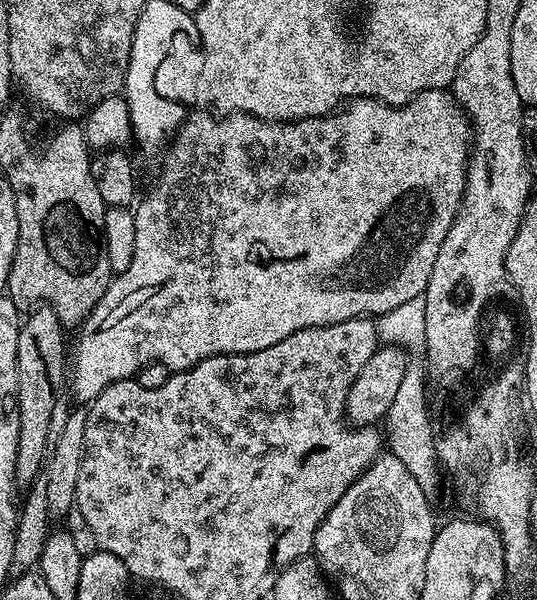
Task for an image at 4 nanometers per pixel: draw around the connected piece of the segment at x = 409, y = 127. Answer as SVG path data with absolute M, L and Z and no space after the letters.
M448 89L444 90L424 90L421 94L416 94L411 101L402 106L389 106L385 102L380 102L374 98L354 98L342 105L340 109L331 114L324 114L322 118L298 118L296 122L265 122L262 118L252 118L249 114L232 113L228 116L218 116L213 112L193 112L181 123L177 133L173 135L167 149L164 151L163 159L165 163L161 166L161 175L157 178L157 183L149 190L149 195L145 199L142 197L136 203L133 210L135 220L135 256L131 256L131 265L127 272L116 275L110 281L107 292L95 304L95 308L89 317L81 323L79 333L81 336L77 340L77 351L71 354L71 391L74 399L78 403L88 404L94 402L111 384L121 382L124 378L133 378L147 364L158 362L168 366L170 371L190 370L195 364L199 364L208 358L214 358L220 354L250 354L259 352L263 348L271 348L271 344L279 344L279 340L287 340L300 330L306 330L312 326L330 326L339 324L343 320L352 318L364 318L366 316L380 316L391 312L391 308L399 308L407 300L415 300L422 297L427 288L427 280L431 280L431 268L435 268L435 256L439 256L439 247L443 244L443 239L447 237L447 232L451 232L451 224L461 207L463 192L465 191L465 177L469 167L469 152L471 149L471 127L469 118L465 115L465 110L455 101L452 93Z

